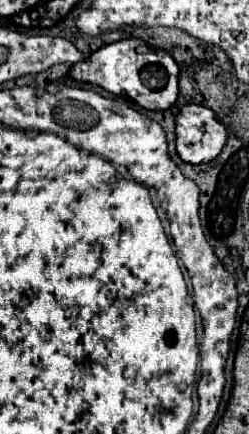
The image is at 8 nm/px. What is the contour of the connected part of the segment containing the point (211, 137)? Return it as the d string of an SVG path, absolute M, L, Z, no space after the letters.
M189 104L175 116L175 150L183 162L211 162L225 146L227 130L215 118L215 112Z

